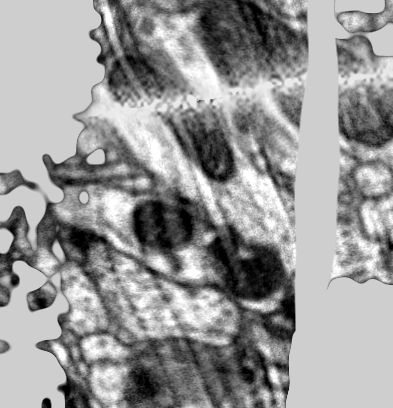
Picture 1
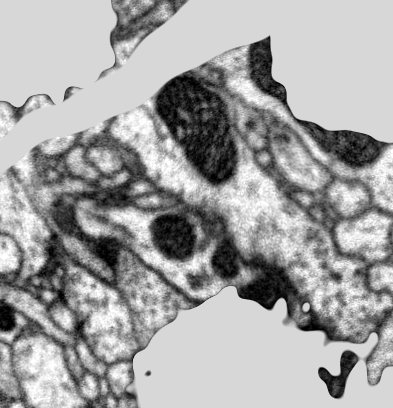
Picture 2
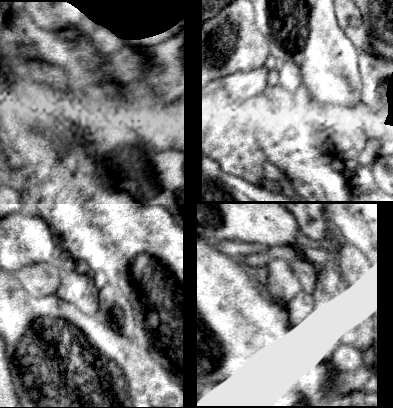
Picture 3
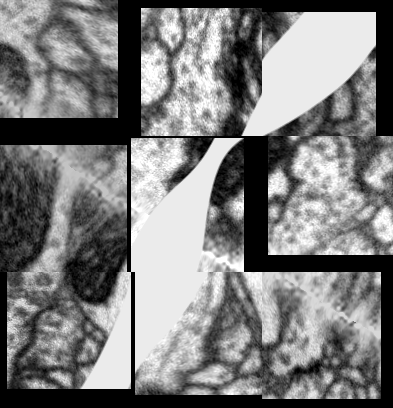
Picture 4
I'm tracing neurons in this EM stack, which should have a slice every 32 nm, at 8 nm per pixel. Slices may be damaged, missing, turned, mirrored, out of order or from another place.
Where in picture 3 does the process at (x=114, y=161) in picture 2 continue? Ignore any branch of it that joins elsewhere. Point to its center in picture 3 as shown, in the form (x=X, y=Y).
(x=281, y=284)

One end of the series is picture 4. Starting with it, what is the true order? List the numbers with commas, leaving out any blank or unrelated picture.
4, 3, 1, 2

